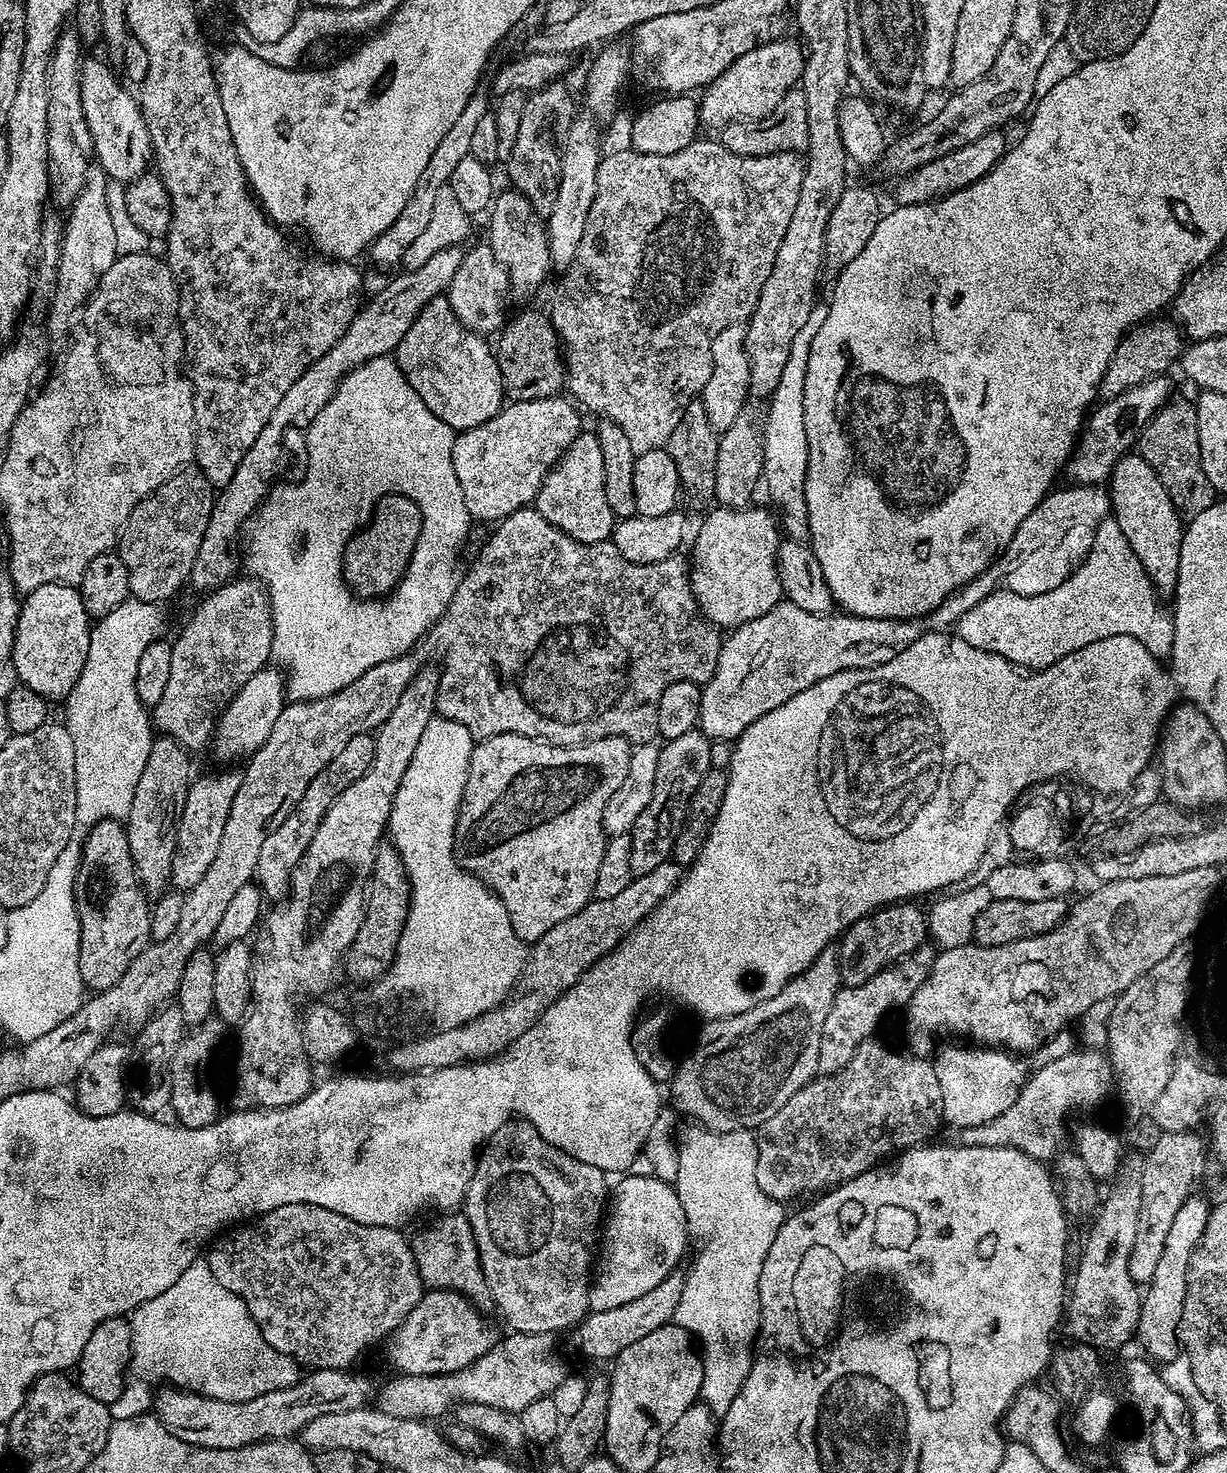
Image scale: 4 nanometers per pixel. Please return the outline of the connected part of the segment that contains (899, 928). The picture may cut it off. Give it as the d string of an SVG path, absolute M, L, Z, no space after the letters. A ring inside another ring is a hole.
M897 902L877 908L869 916L854 922L838 941L840 979L845 985L861 984L883 968L912 955L929 939L928 918L925 909L915 908L912 902Z

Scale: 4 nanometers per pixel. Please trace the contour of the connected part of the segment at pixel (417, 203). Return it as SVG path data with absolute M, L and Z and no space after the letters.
M477 90L470 98L470 102L466 102L466 110L458 114L458 122L450 126L449 132L442 137L442 142L438 142L434 154L430 154L430 162L426 162L426 170L422 170L422 178L418 178L418 186L414 186L414 194L410 194L410 202L402 206L402 214L398 214L398 218L394 218L392 225L370 246L372 260L378 267L392 268L395 264L399 265L403 261L406 250L410 250L410 245L414 243L414 238L418 238L422 230L426 230L434 210L434 197L438 195L438 190L442 190L442 186L451 184L458 162L462 162L462 158L472 154L470 142L474 130L478 127L478 121L490 112L488 98L490 99L490 96L487 91L484 93L484 90Z

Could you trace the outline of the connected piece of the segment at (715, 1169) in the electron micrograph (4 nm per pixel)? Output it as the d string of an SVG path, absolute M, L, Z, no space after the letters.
M691 1126L680 1136L678 1141L678 1176L674 1183L676 1193L678 1194L678 1202L682 1202L682 1210L688 1221L694 1222L704 1231L704 1249L696 1256L696 1261L692 1264L692 1270L688 1270L684 1279L684 1289L682 1290L682 1298L678 1301L678 1310L674 1310L674 1323L678 1326L688 1329L693 1337L698 1341L698 1347L704 1357L704 1377L702 1378L702 1386L700 1387L699 1399L707 1404L708 1411L717 1418L722 1418L726 1414L726 1410L730 1410L730 1402L734 1402L734 1398L738 1398L738 1390L742 1390L742 1382L746 1382L746 1378L752 1369L752 1357L754 1355L754 1345L758 1340L760 1330L760 1299L758 1298L758 1278L762 1274L762 1262L766 1262L770 1246L774 1242L774 1238L778 1234L778 1230L783 1226L786 1219L785 1205L779 1200L775 1200L773 1196L767 1196L762 1190L762 1186L758 1186L758 1178L756 1177L756 1159L758 1158L758 1146L756 1145L755 1131L743 1128L742 1130L734 1130L733 1132L715 1132L703 1126Z

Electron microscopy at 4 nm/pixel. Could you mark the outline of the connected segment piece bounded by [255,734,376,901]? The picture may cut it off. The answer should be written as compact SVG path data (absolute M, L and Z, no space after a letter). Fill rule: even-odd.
M365 734L350 738L350 742L346 742L346 746L342 746L339 754L310 782L306 794L293 806L292 813L286 818L286 822L273 828L272 833L266 838L266 843L262 845L262 851L258 854L255 875L267 899L269 896L272 900L283 901L289 895L292 871L296 869L296 864L304 856L306 846L310 846L310 838L314 838L326 810L335 802L338 794L346 790L346 786L350 786L366 774L366 770L372 764L375 749L376 742L371 735Z

